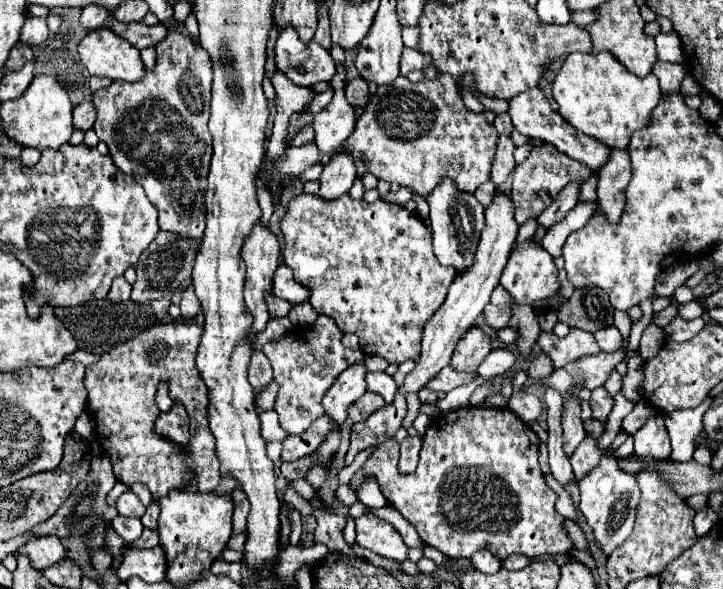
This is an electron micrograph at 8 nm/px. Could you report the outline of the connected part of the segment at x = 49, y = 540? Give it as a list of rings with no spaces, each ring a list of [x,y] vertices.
[[[47,535],[47,537],[29,539],[25,545],[17,549],[17,553],[27,555],[35,569],[45,569],[65,557],[65,547],[61,545],[59,539],[53,539],[53,535]]]

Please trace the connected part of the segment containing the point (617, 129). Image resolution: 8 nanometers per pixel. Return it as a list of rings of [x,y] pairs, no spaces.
[[[609,51],[601,53],[571,53],[553,83],[553,99],[559,105],[559,115],[577,131],[603,141],[609,147],[625,149],[633,131],[645,127],[651,111],[661,101],[659,79],[647,75],[645,79],[629,73],[623,63]]]

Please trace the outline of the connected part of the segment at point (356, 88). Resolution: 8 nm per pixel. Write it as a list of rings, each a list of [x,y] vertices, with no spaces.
[[[359,77],[359,79],[351,79],[351,81],[347,83],[347,87],[345,87],[345,95],[347,95],[347,101],[349,101],[353,107],[357,107],[357,105],[365,107],[365,103],[367,103],[367,99],[369,99],[367,83],[365,83],[361,77]]]

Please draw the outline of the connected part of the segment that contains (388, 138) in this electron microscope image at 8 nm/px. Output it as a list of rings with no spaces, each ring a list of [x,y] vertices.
[[[441,75],[437,79],[423,79],[419,83],[411,83],[407,77],[397,77],[391,85],[377,87],[377,93],[357,121],[349,143],[345,143],[341,151],[349,151],[353,155],[359,177],[369,171],[377,179],[411,187],[425,197],[443,177],[451,177],[463,191],[475,191],[481,183],[485,183],[491,173],[497,137],[499,133],[493,123],[487,123],[481,113],[473,113],[461,103],[461,95],[453,77]]]

